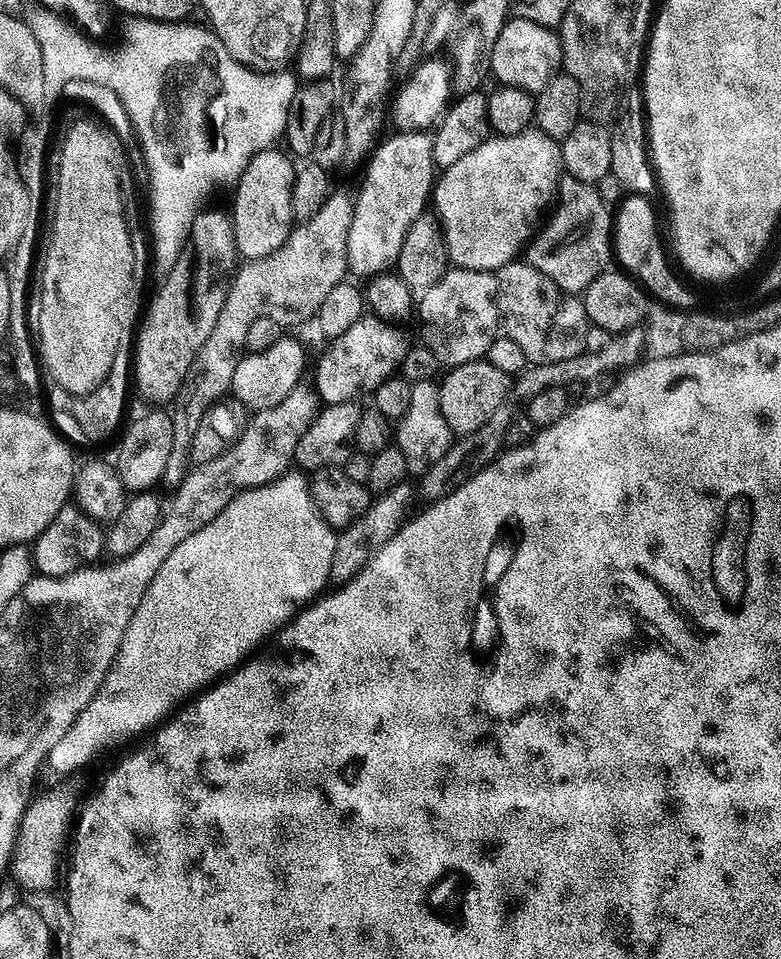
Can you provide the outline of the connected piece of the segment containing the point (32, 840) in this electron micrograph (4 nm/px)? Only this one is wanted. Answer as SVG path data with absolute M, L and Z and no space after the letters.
M52 788L49 792L37 795L29 801L28 809L24 811L24 817L20 819L20 835L18 847L12 861L12 872L14 870L18 879L19 887L28 892L44 892L56 880L56 862L61 861L60 846L65 845L66 835L70 830L70 816L68 820L68 800Z

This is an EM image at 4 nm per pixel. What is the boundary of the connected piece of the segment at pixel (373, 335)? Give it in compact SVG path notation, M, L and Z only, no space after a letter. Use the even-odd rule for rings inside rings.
M365 318L354 322L346 334L331 341L328 349L320 356L316 364L314 387L317 397L325 405L341 404L347 400L360 398L363 392L375 393L377 386L387 380L399 369L406 351L404 338L385 321L377 318Z

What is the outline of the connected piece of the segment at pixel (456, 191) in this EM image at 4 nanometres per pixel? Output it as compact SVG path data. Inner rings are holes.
M535 126L509 136L489 135L482 146L470 150L470 154L454 162L454 166L443 169L434 181L430 204L433 209L436 207L434 212L444 235L449 261L457 268L476 272L494 272L515 261L532 239L542 213L549 207L561 174L560 144Z

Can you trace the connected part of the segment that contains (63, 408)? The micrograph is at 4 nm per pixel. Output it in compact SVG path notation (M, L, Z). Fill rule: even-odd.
M126 335L118 346L118 354L114 354L114 366L110 366L110 374L106 374L103 382L90 394L75 396L55 386L49 387L49 392L47 389L47 415L65 441L73 445L100 444L103 440L110 439L112 435L113 437L117 435L121 427L120 419L124 416L124 403L128 400L128 384L130 388L130 373L133 368L134 340L131 335ZM116 427L118 427L117 432Z

